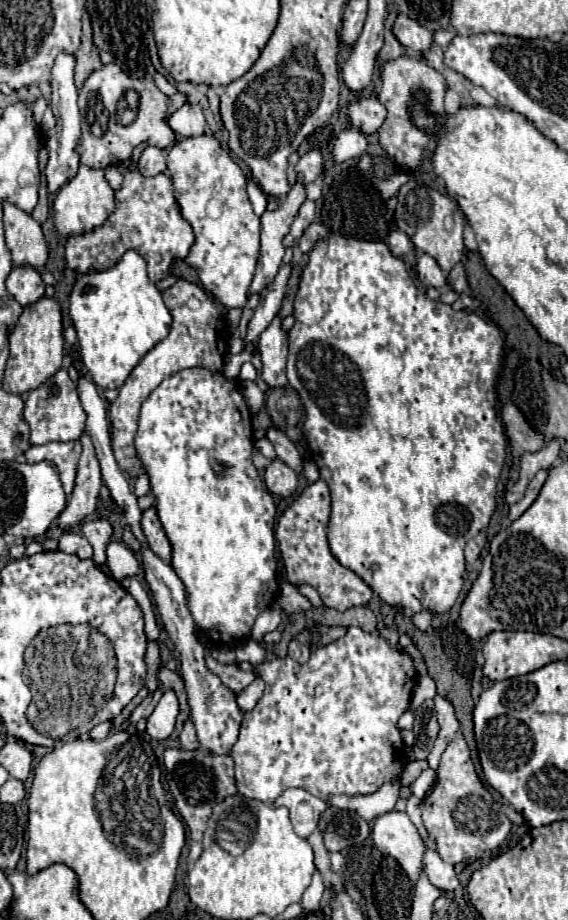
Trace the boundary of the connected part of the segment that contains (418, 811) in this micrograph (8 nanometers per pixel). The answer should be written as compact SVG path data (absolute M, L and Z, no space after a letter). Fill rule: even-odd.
M412 795L407 800L406 813L409 815L413 824L417 827L422 840L424 840L424 846L426 846L428 833L422 822L422 801Z

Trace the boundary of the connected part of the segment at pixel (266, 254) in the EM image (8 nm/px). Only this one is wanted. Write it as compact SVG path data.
M296 184L290 194L286 196L286 200L280 204L278 210L274 212L266 212L260 220L262 220L262 248L260 248L260 256L258 256L258 266L256 266L256 274L254 280L250 284L250 294L260 294L276 276L276 272L282 266L282 258L284 258L284 246L282 246L282 238L288 234L290 230L290 222L294 220L300 204L306 200L306 192L302 184Z

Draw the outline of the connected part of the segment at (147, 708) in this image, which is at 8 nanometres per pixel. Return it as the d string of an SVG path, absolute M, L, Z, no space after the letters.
M156 690L156 692L152 692L152 694L148 694L148 698L142 702L142 704L138 704L136 706L136 710L132 712L132 716L130 716L130 724L138 724L142 718L148 718L150 714L152 714L152 710L156 708L156 704L158 704L158 700L160 700L160 696L162 696L162 692L160 690Z

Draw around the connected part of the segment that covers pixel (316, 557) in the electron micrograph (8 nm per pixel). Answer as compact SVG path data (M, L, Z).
M324 480L308 484L304 492L282 512L276 524L276 540L286 566L286 576L290 584L310 584L318 590L324 606L334 610L348 610L352 606L368 604L372 598L370 586L366 586L352 570L344 568L330 552L326 540L326 528L330 518L330 490Z

